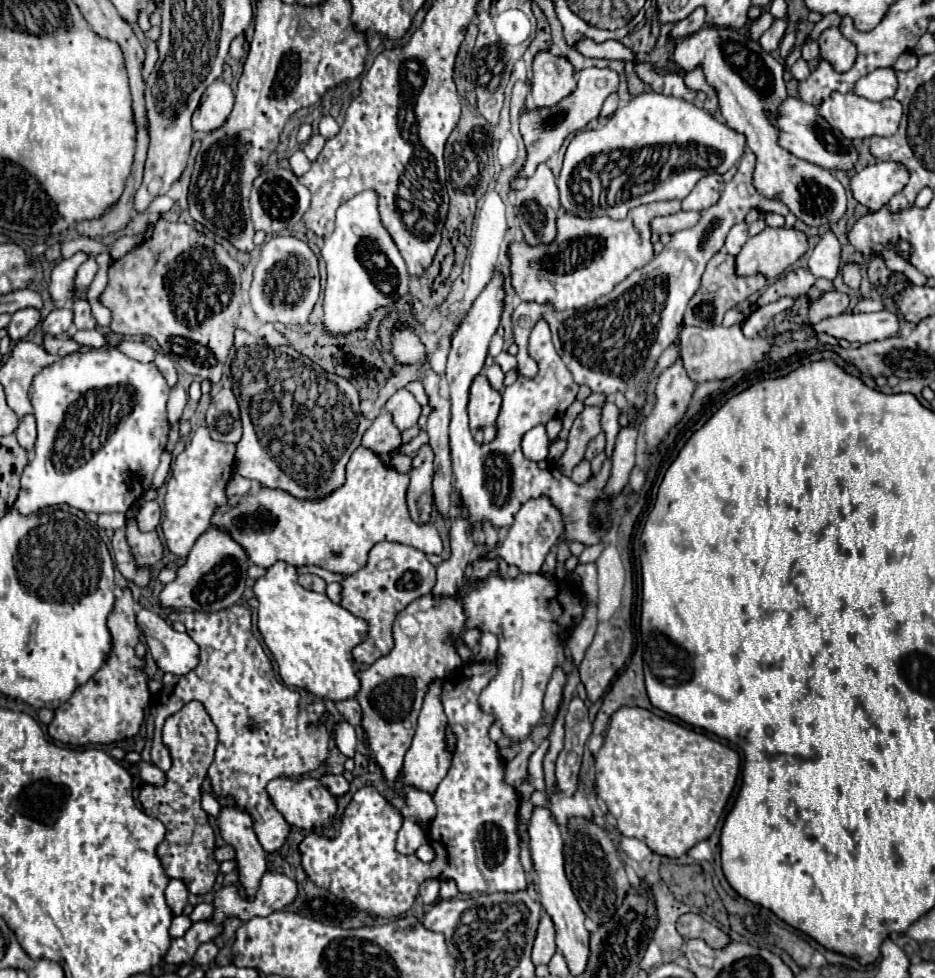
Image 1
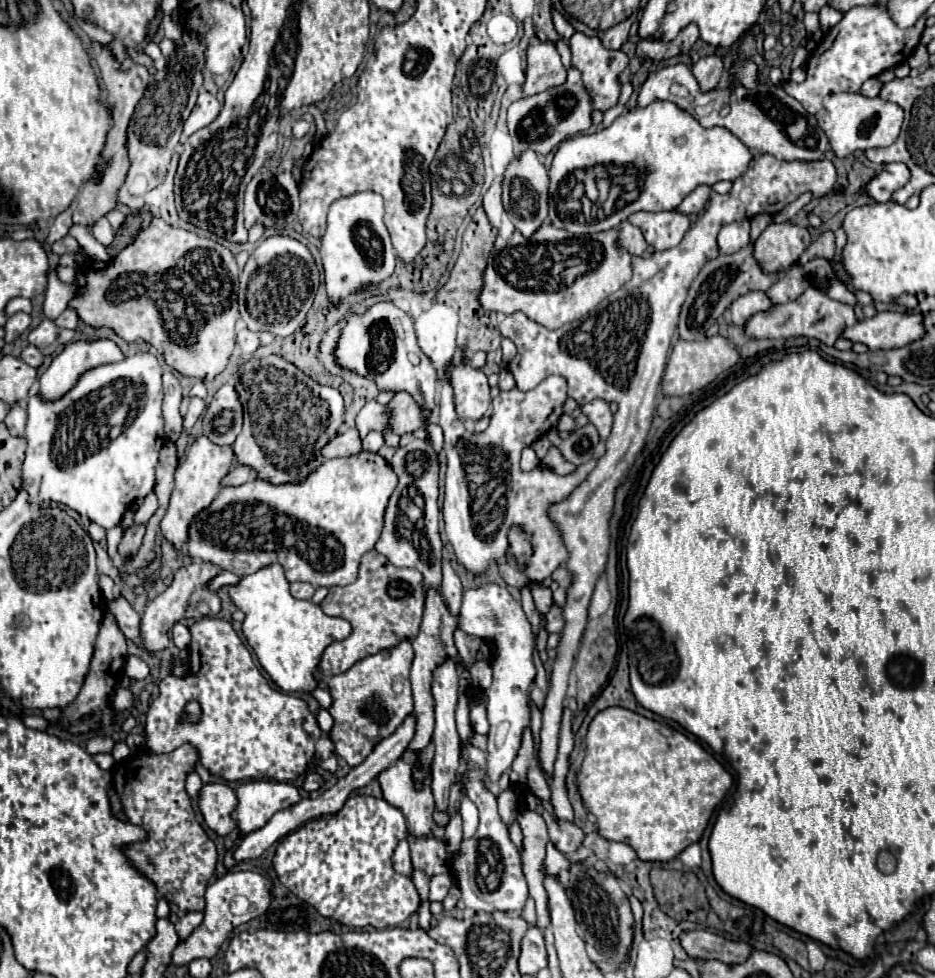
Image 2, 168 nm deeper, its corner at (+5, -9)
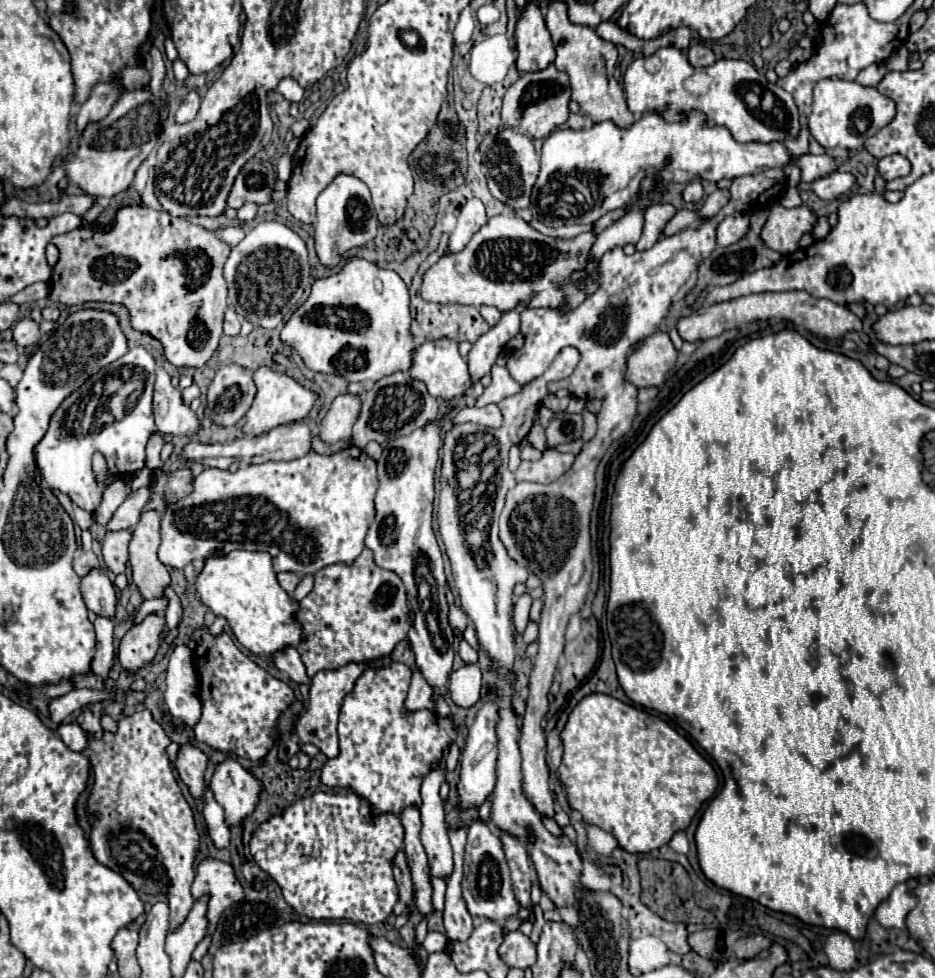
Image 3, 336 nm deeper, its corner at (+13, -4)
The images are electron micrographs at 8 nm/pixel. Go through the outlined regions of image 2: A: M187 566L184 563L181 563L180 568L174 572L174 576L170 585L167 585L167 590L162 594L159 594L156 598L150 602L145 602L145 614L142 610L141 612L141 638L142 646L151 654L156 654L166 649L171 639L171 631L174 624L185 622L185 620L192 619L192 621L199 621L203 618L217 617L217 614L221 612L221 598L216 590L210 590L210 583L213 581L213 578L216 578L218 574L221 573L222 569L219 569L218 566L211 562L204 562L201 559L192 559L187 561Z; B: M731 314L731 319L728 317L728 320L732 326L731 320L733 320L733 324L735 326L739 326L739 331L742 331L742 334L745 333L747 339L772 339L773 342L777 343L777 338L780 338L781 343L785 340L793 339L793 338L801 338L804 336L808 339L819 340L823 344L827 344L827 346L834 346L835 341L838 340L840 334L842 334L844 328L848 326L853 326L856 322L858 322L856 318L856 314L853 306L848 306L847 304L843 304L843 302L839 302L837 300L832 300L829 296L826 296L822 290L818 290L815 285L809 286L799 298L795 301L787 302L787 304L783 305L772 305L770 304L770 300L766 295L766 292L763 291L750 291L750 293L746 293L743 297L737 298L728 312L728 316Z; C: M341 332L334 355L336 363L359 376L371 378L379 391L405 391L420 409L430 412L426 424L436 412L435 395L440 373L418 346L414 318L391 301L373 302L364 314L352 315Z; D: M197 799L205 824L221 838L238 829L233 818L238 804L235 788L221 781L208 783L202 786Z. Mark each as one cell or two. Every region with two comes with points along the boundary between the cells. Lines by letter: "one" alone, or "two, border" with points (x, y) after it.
A: one
B: two, border (771, 304), (764, 311), (755, 313), (744, 324), (742, 330)
C: one
D: one

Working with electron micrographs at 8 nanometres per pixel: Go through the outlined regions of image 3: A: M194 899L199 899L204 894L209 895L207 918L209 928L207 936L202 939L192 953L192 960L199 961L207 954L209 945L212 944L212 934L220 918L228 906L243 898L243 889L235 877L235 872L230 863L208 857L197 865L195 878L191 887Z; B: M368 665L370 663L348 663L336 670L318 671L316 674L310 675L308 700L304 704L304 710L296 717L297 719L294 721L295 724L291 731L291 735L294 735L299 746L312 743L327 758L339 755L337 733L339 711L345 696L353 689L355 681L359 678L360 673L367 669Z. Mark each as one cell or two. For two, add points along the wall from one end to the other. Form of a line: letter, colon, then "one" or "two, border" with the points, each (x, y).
A: one
B: one

